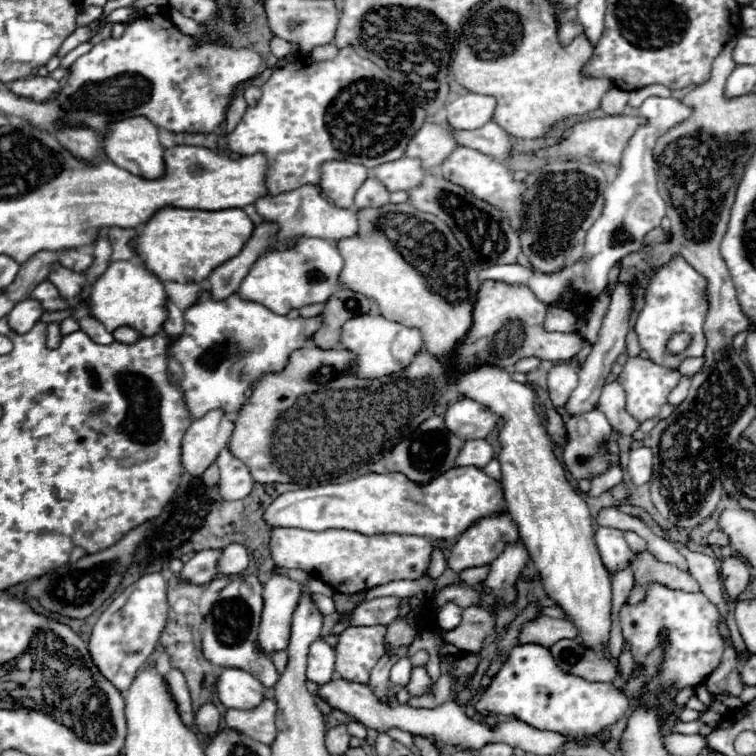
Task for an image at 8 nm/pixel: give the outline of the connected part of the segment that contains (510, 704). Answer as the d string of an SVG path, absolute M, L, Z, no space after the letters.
M536 643L516 645L490 687L476 701L478 713L512 713L516 719L542 731L556 731L560 735L594 733L594 737L618 723L628 707L628 697L614 683L592 683L560 671L550 649Z

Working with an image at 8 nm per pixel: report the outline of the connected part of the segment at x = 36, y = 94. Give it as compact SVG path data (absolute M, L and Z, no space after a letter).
M28 77L28 79L20 79L20 81L12 81L10 89L20 95L20 97L30 97L34 101L46 101L50 99L56 91L58 91L60 83L56 79L48 77Z

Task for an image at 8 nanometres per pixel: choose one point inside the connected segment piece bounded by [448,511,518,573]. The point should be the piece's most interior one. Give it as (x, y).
(480, 544)

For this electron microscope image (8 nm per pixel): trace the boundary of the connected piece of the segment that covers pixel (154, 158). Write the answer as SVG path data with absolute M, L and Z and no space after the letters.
M132 117L126 121L116 121L108 125L108 133L102 139L102 147L112 163L130 171L132 175L144 179L160 179L166 171L164 147L158 141L158 127L146 117Z

